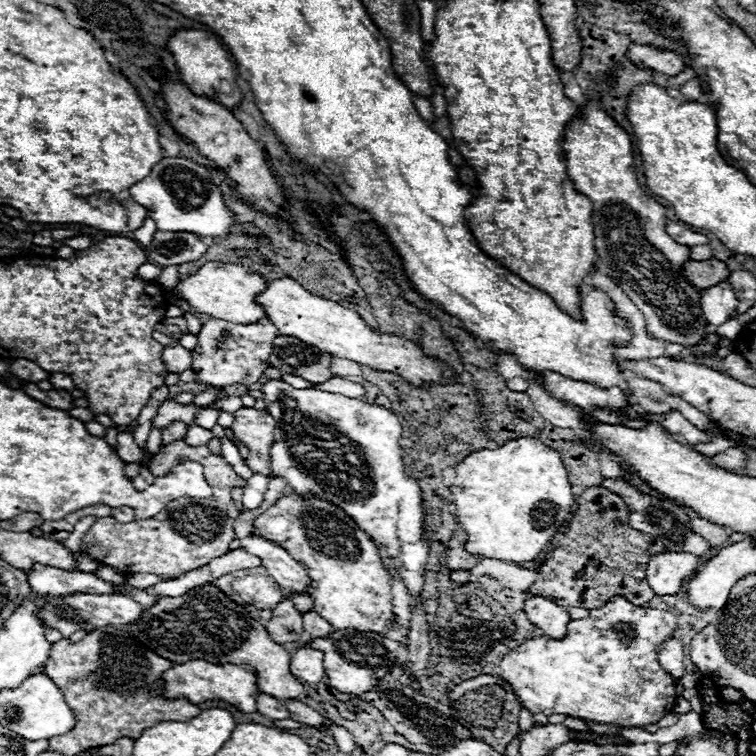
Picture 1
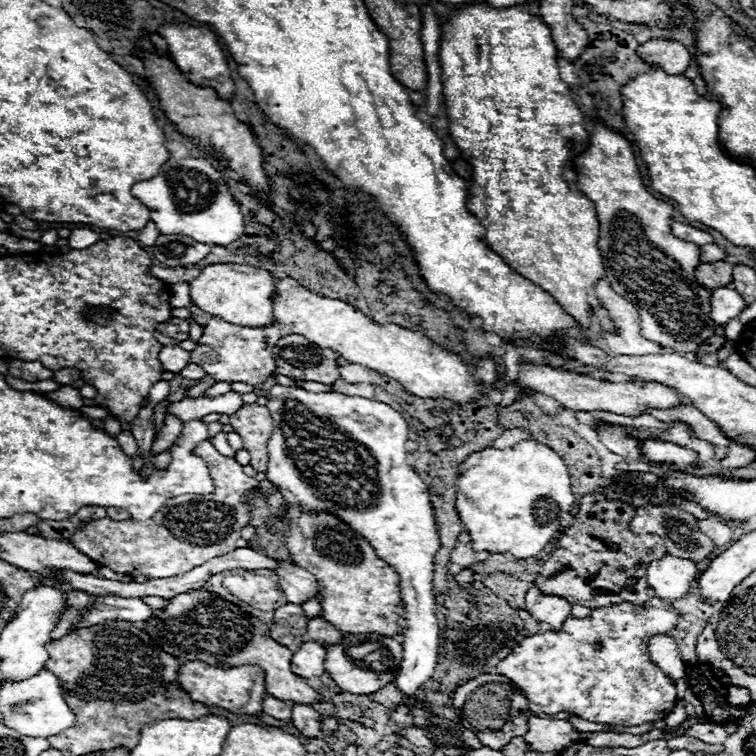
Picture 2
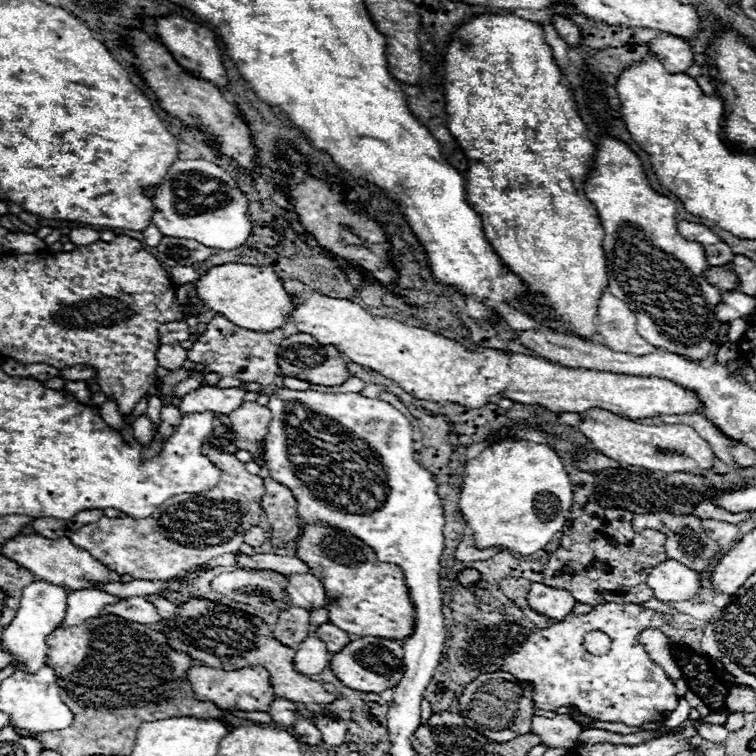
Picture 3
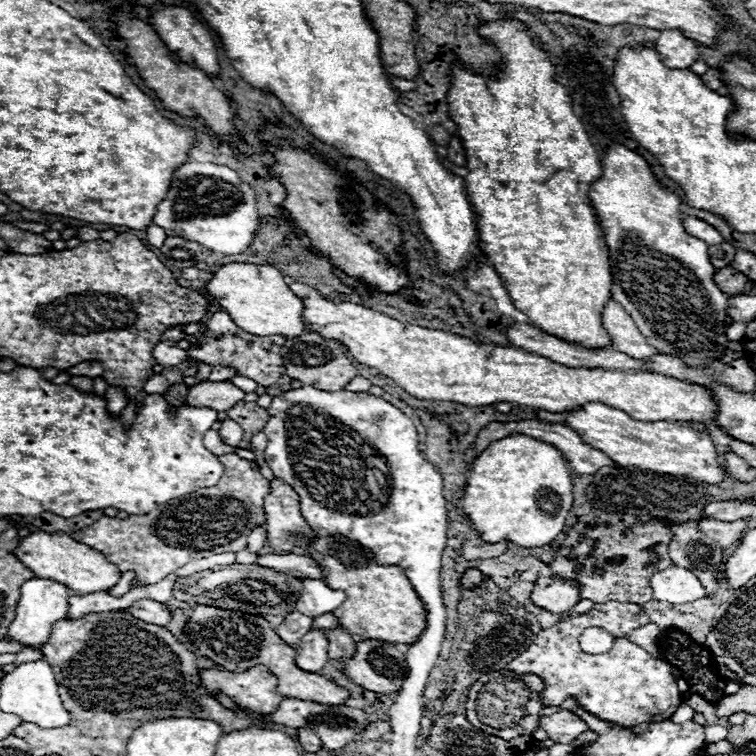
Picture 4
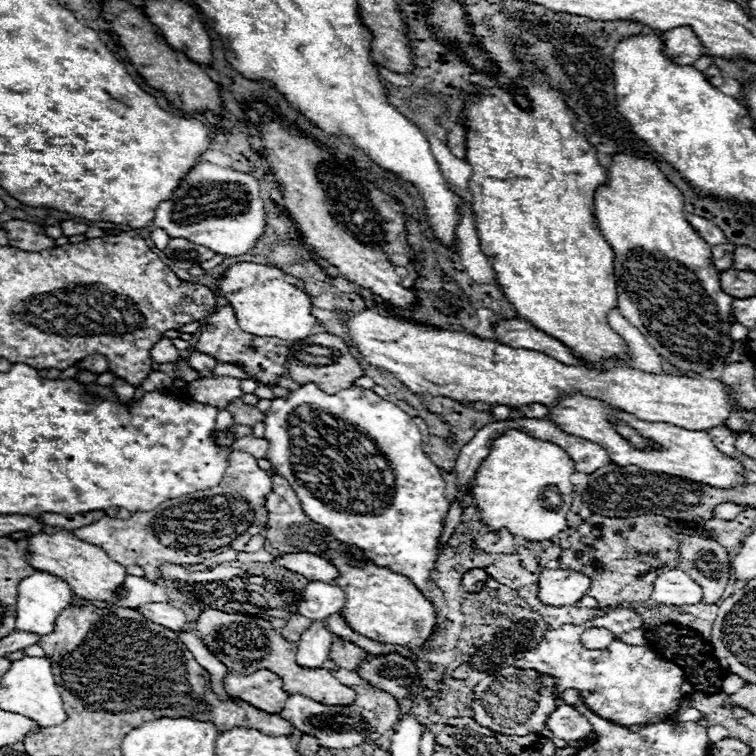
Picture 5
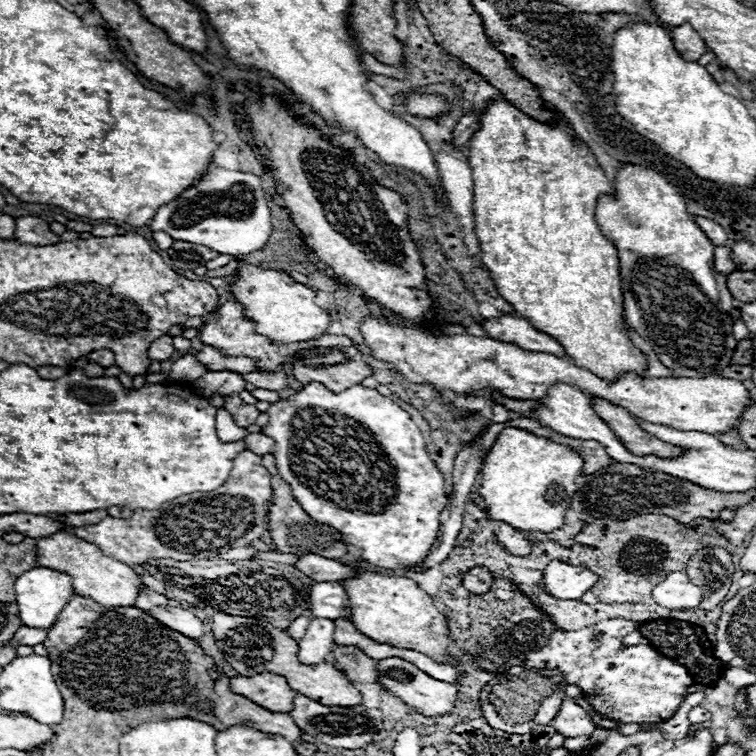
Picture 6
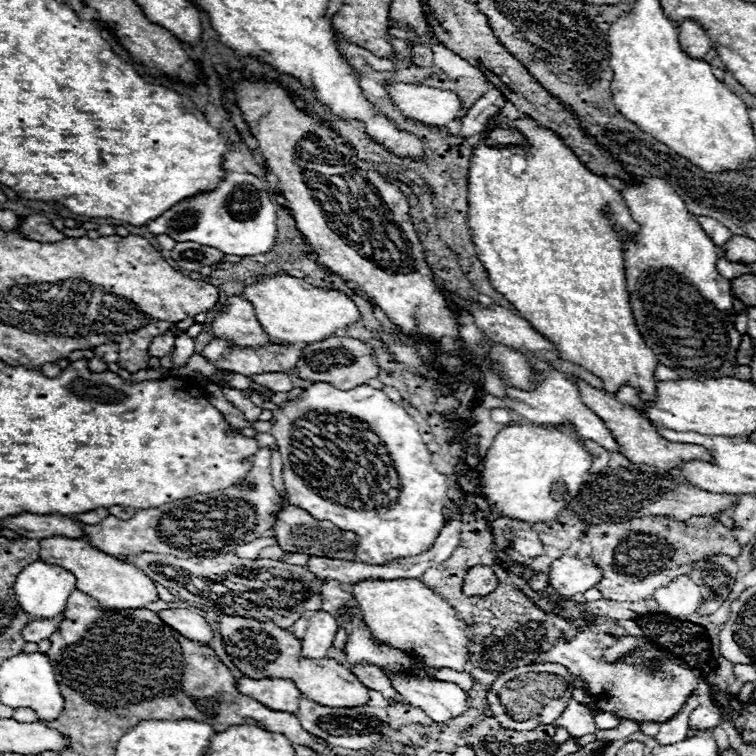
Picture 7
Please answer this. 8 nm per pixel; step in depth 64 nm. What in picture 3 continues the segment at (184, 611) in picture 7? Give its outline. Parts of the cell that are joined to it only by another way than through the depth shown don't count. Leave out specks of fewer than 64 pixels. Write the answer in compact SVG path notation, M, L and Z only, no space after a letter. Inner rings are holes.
M132 596L132 598L124 598L116 604L108 604L104 606L104 610L98 616L106 616L106 614L114 614L120 618L126 618L130 622L142 622L142 624L154 624L160 622L160 614L156 612L156 608L144 598L144 596Z

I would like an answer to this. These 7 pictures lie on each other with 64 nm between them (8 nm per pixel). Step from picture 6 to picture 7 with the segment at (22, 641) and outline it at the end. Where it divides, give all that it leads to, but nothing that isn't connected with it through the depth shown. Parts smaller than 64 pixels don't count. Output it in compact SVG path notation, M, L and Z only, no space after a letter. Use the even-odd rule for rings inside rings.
M58 614L58 616L52 618L52 620L28 622L26 628L22 628L22 638L24 638L26 642L34 642L34 644L40 642L40 640L46 640L46 638L50 638L50 634L58 628L60 620L62 620L62 614Z

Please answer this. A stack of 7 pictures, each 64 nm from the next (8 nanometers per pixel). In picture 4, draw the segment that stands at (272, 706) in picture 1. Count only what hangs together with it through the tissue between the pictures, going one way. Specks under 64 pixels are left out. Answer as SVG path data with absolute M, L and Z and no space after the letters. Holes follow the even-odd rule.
M284 698L278 704L278 710L270 714L272 722L282 724L282 726L290 726L290 728L300 728L300 726L310 726L312 730L316 730L316 734L320 734L320 740L324 744L324 748L336 750L346 746L348 742L352 742L360 730L366 728L366 714L362 710L356 708L346 708L346 706L322 706L316 702L308 702L308 700L296 700L296 698Z

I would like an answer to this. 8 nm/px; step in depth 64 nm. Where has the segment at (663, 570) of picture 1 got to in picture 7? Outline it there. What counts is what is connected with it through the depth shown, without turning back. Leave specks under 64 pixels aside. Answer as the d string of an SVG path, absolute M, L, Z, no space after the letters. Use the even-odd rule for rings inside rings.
M678 576L670 584L658 588L654 592L654 600L664 612L676 618L684 618L698 610L702 596L700 588L688 576Z

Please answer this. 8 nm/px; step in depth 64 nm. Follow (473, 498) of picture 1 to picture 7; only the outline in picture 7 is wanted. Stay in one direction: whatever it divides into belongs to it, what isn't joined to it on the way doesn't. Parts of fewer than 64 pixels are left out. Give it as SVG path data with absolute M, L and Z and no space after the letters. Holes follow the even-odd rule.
M504 426L482 460L480 492L502 518L530 524L554 524L560 510L564 510L574 494L578 494L588 474L590 460L590 454L578 444L578 438L570 426Z

